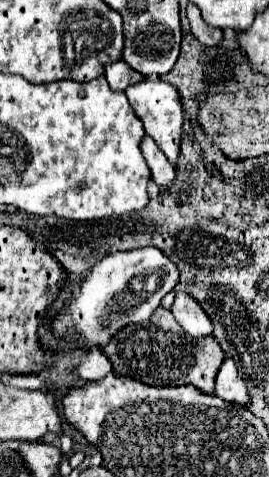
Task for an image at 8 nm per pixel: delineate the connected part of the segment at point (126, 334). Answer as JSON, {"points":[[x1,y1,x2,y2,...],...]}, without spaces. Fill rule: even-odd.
{"points":[[157,308,151,320,125,326,113,336,103,352,111,360,113,372,119,376,133,376,151,386,193,384,205,394,213,394,215,376,225,358,219,342,213,336,191,338,183,332,183,328,179,328,173,314,165,308]]}

